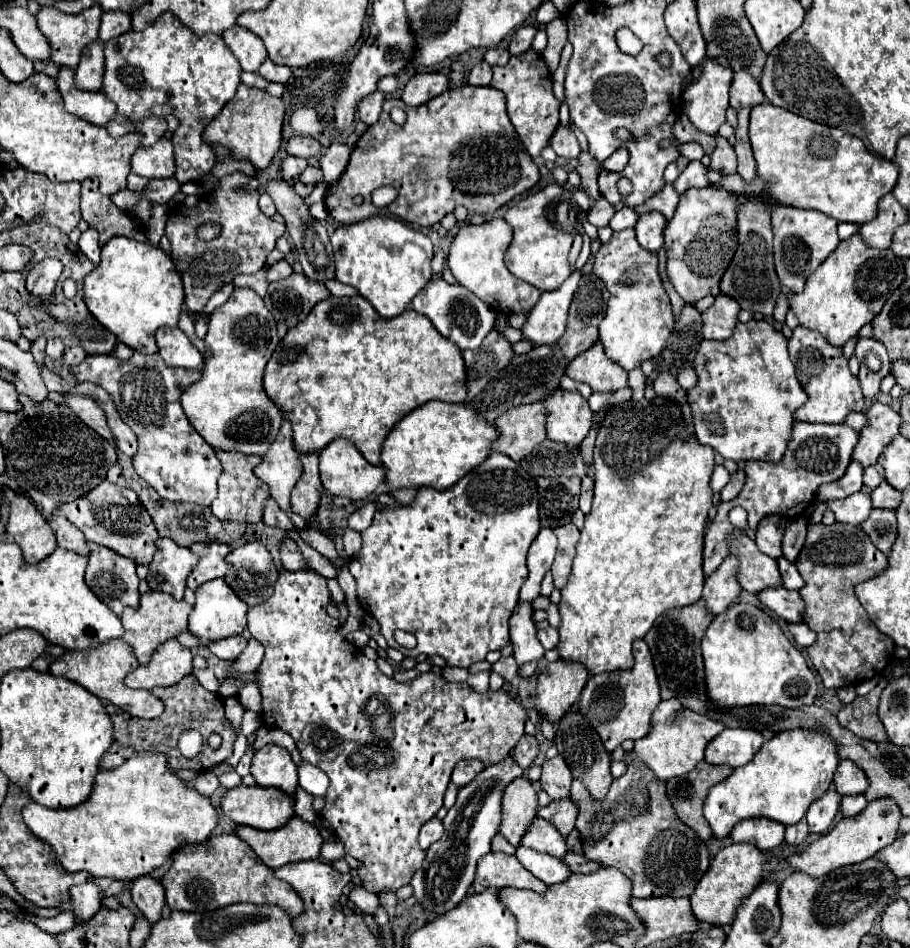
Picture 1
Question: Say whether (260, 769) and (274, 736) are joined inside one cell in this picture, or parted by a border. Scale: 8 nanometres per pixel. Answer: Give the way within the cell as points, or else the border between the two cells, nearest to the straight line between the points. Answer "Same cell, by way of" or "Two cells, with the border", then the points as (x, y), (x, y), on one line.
Two cells, with the border (255, 750), (260, 750), (263, 746), (271, 744), (282, 746), (282, 748), (285, 748), (290, 753), (293, 762), (298, 767)

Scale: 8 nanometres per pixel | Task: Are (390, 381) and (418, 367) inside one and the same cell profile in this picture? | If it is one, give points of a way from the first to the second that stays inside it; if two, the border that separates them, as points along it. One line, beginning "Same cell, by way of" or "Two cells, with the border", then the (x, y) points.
Same cell, by way of (402, 373)

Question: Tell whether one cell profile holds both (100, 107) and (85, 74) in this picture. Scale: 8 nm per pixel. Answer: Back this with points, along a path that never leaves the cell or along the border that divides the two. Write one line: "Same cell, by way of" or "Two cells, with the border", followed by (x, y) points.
Two cells, with the border (74, 69), (75, 86), (79, 90), (89, 92), (102, 91)

